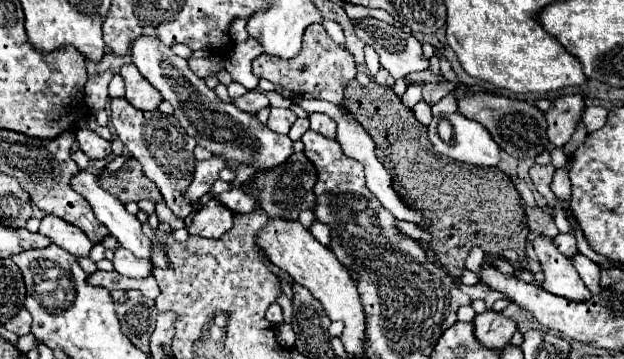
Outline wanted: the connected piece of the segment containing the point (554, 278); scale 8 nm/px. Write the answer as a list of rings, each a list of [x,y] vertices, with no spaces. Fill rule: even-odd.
[[[534,237],[532,243],[544,273],[542,287],[548,293],[564,297],[568,301],[588,301],[592,297],[592,293],[576,273],[572,261],[564,257],[552,241],[542,241],[542,237]]]

